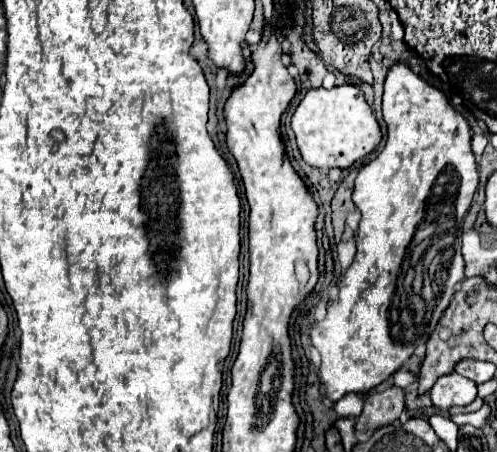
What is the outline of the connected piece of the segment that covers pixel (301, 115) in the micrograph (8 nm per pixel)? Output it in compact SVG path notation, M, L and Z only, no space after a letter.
M353 84L333 86L331 90L309 90L291 116L291 130L295 132L301 158L315 168L349 168L355 160L373 152L381 142L375 114L365 102L361 88Z

